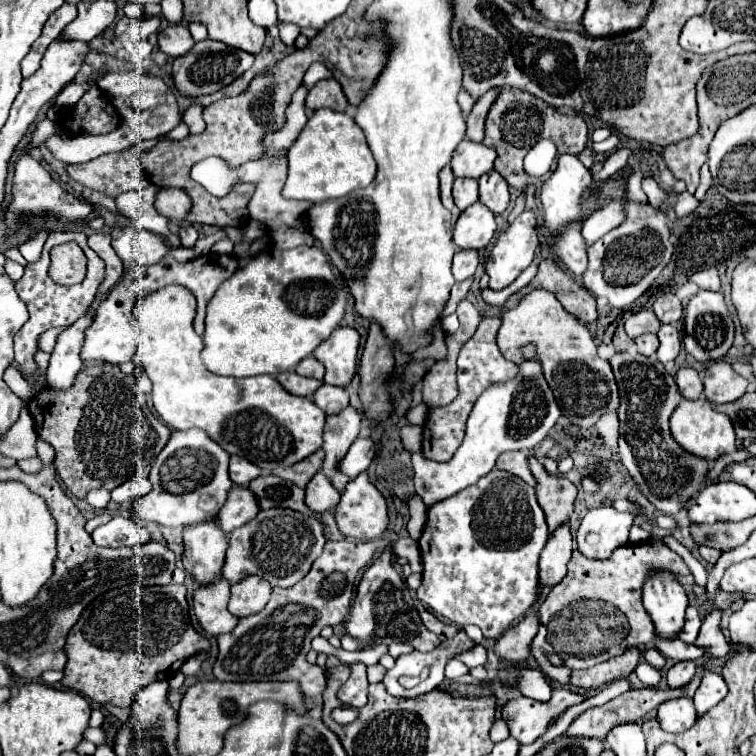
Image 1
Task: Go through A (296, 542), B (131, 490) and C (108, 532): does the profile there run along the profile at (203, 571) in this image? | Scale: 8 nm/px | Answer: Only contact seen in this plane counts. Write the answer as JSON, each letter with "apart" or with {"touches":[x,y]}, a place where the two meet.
{"A":{"touches":[225,556]},"B":"apart","C":"apart"}

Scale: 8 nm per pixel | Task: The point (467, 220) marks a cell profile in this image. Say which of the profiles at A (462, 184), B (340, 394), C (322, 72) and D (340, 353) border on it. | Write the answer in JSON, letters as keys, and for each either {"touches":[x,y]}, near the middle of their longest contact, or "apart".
{"A":{"touches":[470,205]},"B":"apart","C":"apart","D":"apart"}

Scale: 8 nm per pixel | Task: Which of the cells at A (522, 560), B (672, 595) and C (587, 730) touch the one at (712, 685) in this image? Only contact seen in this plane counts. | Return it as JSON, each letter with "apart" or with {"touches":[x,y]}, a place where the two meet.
{"A":"apart","B":"apart","C":{"touches":[699,684]}}

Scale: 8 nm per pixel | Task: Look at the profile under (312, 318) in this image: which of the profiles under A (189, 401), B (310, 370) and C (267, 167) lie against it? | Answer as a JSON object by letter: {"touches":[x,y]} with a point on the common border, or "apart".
{"A":{"touches":[226,375]},"B":{"touches":[302,360]},"C":{"touches":[292,247]}}

